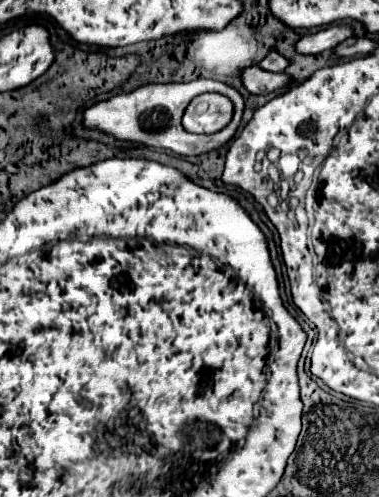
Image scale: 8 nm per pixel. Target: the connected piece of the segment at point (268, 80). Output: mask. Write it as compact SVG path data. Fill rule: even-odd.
M251 65L241 71L241 83L253 95L267 95L271 91L277 91L289 85L291 79L285 73L269 73L269 71L259 69L257 65Z

